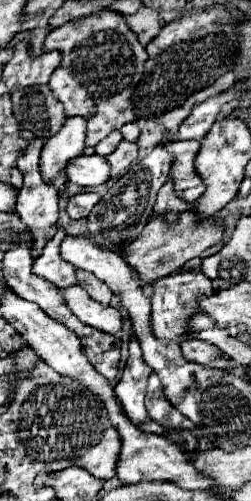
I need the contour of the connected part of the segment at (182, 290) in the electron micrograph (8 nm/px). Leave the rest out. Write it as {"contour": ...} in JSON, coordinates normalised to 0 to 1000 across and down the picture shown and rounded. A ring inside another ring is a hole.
{"contour":[[[805,541],[685,545],[661,553],[637,553],[629,561],[606,561],[598,569],[606,569],[606,593],[598,593],[606,597],[606,653],[614,653],[614,669],[629,669],[637,677],[701,677],[733,669],[749,633],[789,625],[781,593],[837,589],[853,581],[837,557],[821,557]]]}

